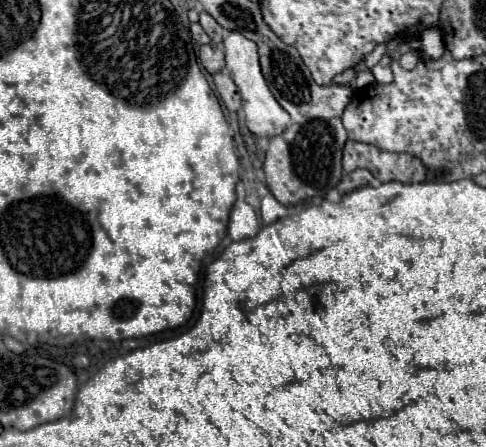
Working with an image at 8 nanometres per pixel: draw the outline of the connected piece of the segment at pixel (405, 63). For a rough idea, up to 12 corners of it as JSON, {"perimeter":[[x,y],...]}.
{"perimeter":[[410,50],[398,58],[404,70],[412,70],[420,60],[418,50]]}

